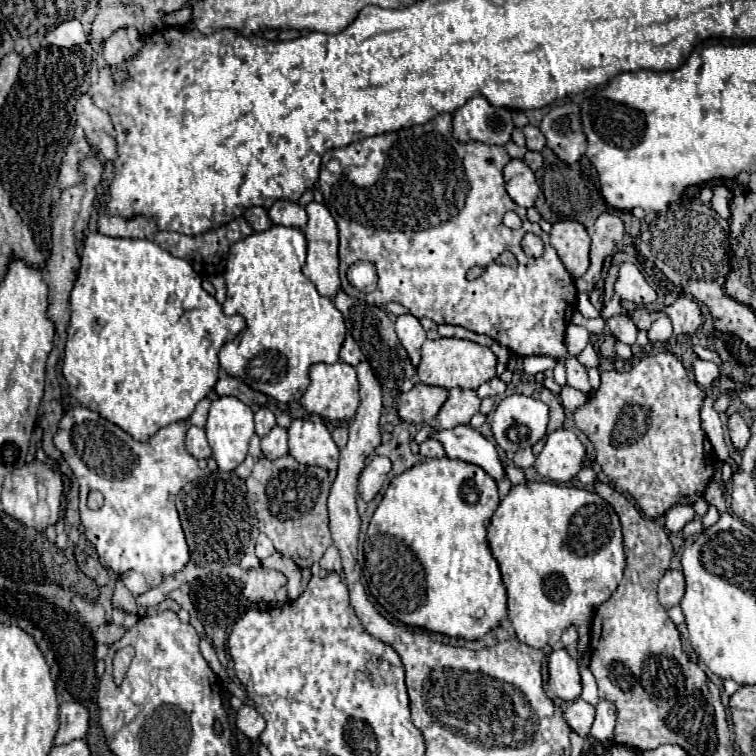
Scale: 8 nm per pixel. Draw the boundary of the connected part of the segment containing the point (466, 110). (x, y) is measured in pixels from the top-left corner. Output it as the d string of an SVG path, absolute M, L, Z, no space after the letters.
M471 97L453 113L453 139L461 143L479 141L485 145L505 145L513 133L509 109L495 109L485 97Z

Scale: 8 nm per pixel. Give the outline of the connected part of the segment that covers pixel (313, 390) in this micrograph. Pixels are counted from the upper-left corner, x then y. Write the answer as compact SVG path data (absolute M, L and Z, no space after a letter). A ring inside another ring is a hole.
M343 361L335 363L335 365L327 365L327 363L317 363L311 367L309 371L311 377L311 385L305 391L305 395L301 397L301 405L309 411L309 413L317 413L323 419L329 421L349 421L359 407L359 383L357 383L357 375L355 369Z

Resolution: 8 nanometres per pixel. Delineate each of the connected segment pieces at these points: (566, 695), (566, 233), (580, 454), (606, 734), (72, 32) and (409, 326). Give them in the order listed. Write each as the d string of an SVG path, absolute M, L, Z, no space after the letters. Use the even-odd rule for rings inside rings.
M553 649L547 655L549 689L563 701L573 701L581 695L581 677L577 661L567 649Z
M557 221L551 229L551 245L557 249L565 269L579 279L589 267L589 235L577 221Z
M557 429L547 437L543 451L537 455L535 469L545 479L567 483L581 471L585 455L587 447L575 431Z
M599 701L599 705L595 707L597 713L595 713L595 721L593 721L593 727L591 727L591 739L603 747L611 745L613 741L613 731L615 731L615 707L609 703L609 701Z
M71 19L71 21L57 25L47 35L47 43L57 45L57 47L75 47L75 45L81 45L85 41L87 41L87 33L85 33L81 21L77 21L77 19Z
M401 315L395 321L395 331L397 331L397 337L399 337L401 345L405 347L405 351L409 355L413 367L417 369L419 359L421 359L419 349L421 349L425 337L427 337L425 329L421 327L421 323L419 323L417 317L413 317L413 315Z

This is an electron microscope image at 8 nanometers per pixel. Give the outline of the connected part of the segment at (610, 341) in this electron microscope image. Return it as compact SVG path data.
M609 333L605 335L605 339L599 343L599 355L605 359L605 361L615 361L615 335Z

